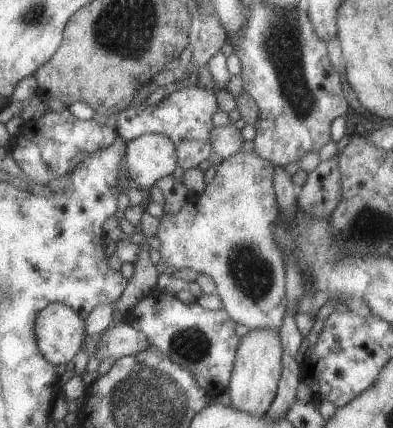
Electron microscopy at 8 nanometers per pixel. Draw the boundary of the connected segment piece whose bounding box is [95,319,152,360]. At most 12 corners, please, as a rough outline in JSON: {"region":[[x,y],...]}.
{"region":[[122,319],[102,336],[95,356],[116,360],[150,347],[144,332]]}

